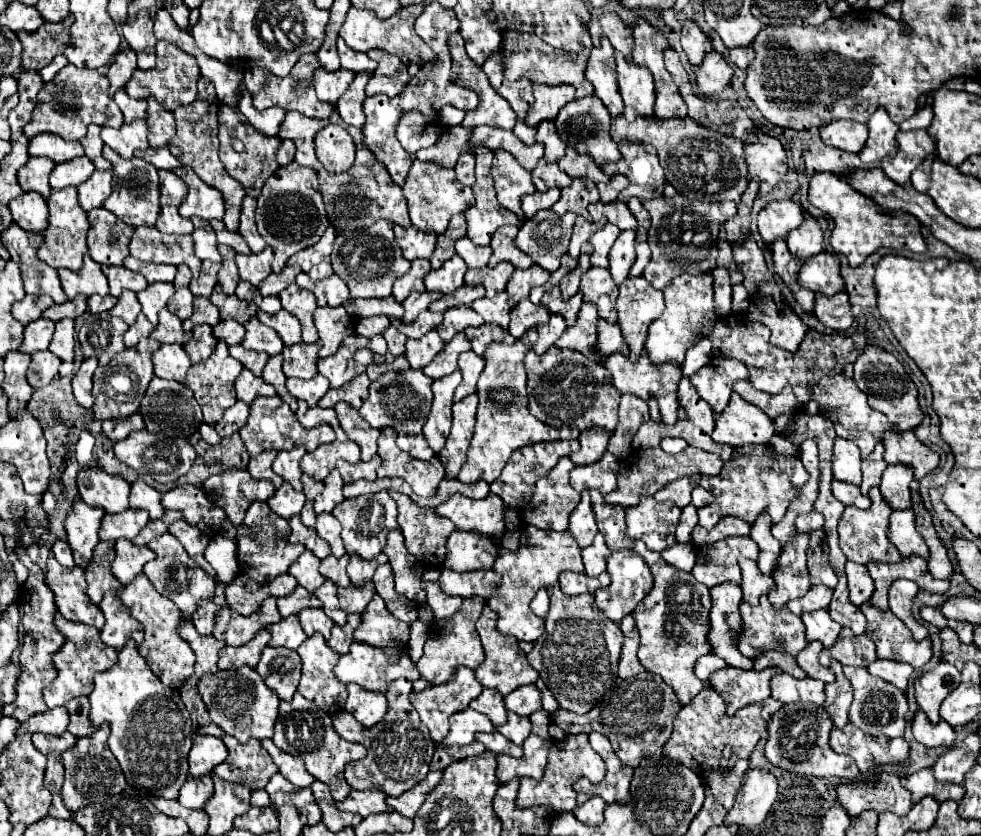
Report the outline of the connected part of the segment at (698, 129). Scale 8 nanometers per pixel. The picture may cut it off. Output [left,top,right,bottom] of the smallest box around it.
[610,117,748,203]

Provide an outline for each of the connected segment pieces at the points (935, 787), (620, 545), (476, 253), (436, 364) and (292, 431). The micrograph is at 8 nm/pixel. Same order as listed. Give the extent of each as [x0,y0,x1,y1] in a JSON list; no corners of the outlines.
[[904,769,964,801],[590,489,632,551],[456,237,492,269],[422,333,470,379],[240,397,334,457]]

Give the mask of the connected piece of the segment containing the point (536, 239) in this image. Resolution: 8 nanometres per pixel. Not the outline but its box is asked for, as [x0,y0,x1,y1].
[516,209,574,273]

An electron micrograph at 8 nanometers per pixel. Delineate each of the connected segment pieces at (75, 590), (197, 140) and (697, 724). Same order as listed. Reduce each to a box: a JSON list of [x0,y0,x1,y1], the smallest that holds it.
[[46,555,104,629],[168,77,244,231],[664,687,782,777]]

